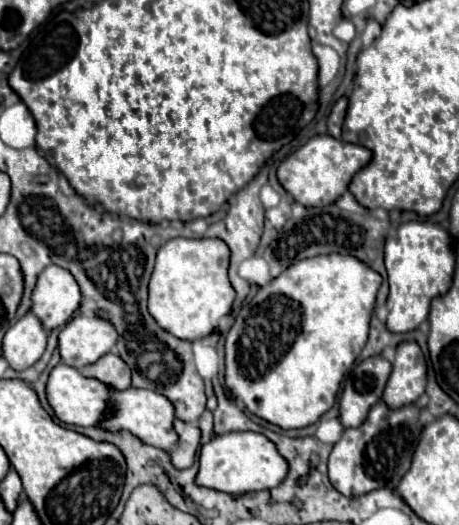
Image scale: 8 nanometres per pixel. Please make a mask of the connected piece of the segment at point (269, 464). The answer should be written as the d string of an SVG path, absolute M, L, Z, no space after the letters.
M231 431L213 437L201 447L197 485L239 495L247 491L261 491L277 487L287 477L287 461L279 455L275 443L261 433Z

